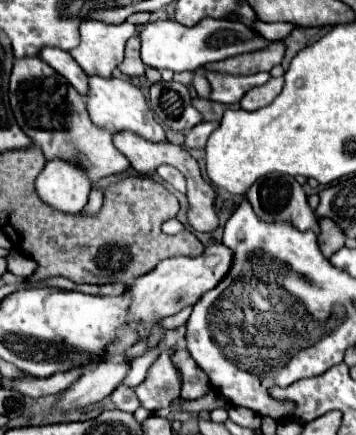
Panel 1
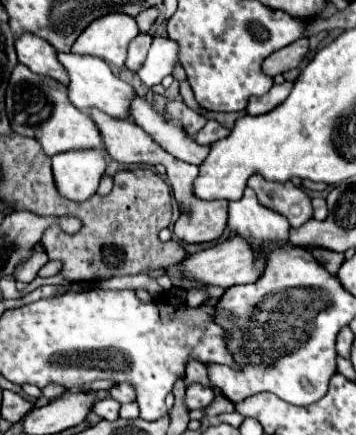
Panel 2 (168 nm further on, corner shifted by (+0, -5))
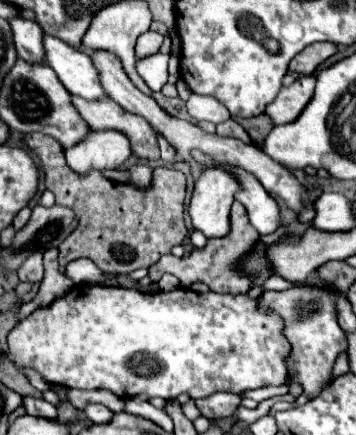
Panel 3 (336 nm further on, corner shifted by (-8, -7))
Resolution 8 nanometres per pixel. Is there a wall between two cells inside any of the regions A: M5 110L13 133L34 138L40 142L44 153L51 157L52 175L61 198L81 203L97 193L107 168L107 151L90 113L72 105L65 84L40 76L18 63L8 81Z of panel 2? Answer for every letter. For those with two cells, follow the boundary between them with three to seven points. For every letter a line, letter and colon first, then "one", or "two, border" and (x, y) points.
A: two, border (104, 150), (70, 149), (50, 156)

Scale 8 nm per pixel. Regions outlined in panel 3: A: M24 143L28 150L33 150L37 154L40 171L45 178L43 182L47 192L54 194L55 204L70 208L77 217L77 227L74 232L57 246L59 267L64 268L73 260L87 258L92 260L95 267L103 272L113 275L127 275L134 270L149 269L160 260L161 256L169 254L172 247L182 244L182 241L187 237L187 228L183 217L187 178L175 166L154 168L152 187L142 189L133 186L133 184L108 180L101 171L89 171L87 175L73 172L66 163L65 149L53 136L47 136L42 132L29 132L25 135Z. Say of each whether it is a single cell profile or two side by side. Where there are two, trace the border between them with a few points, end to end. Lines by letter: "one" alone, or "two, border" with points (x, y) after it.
A: one

